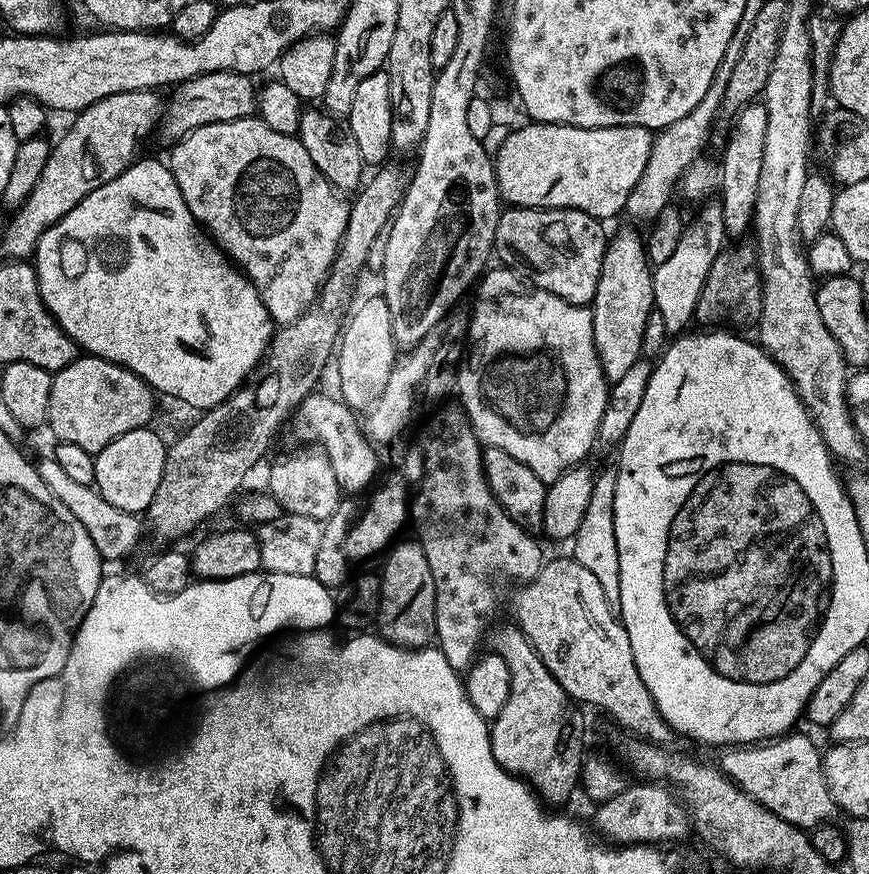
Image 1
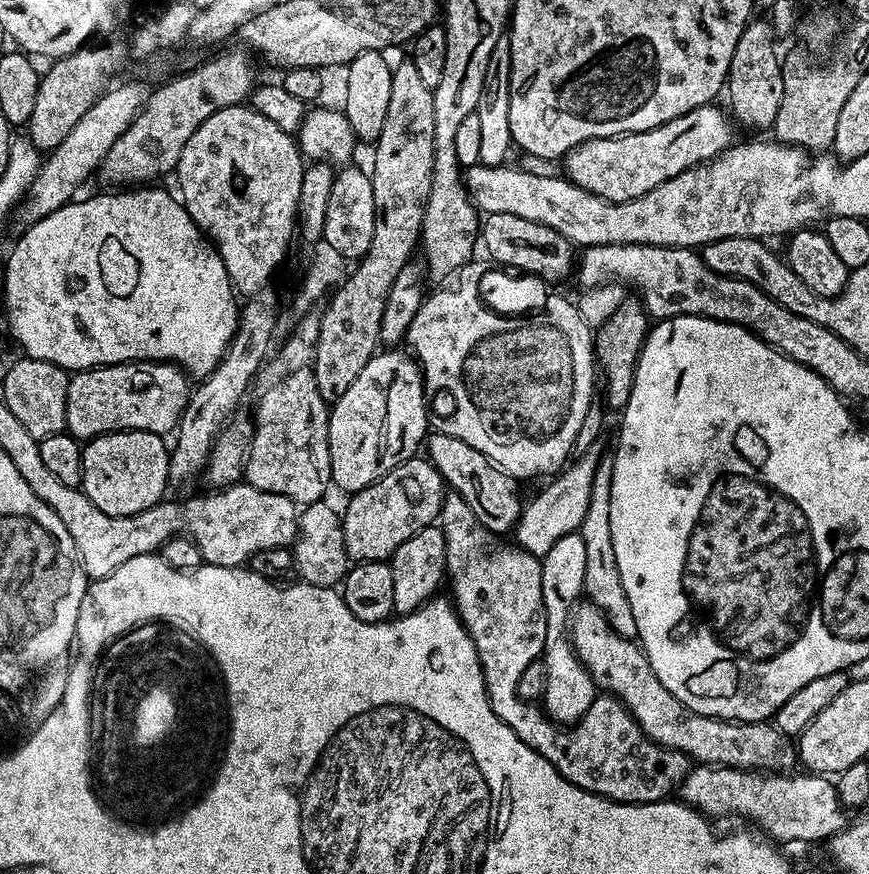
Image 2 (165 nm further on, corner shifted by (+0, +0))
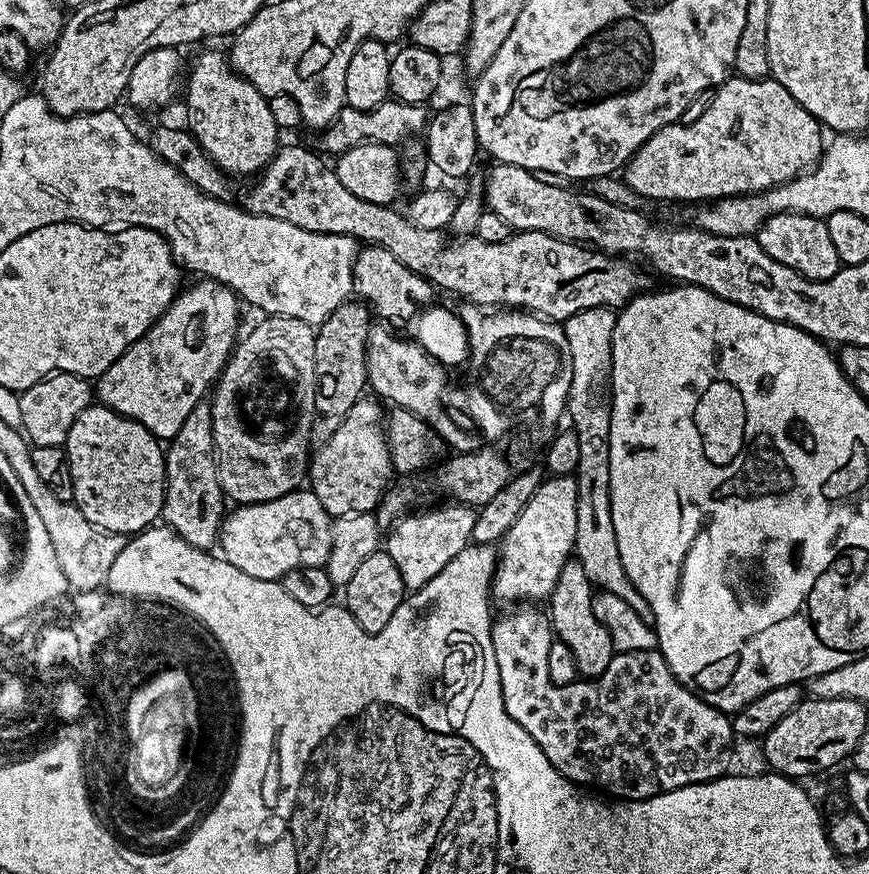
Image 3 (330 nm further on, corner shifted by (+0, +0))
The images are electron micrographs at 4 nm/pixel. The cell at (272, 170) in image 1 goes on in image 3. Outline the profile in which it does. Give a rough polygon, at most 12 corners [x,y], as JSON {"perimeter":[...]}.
{"perimeter":[[225,53],[187,73],[187,127],[233,177],[278,151],[268,97]]}

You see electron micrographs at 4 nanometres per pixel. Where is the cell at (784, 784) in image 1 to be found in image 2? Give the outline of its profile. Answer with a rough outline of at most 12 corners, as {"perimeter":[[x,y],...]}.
{"perimeter":[[591,602],[570,639],[601,693],[655,744],[696,764],[787,773],[772,722],[690,710],[635,639]]}

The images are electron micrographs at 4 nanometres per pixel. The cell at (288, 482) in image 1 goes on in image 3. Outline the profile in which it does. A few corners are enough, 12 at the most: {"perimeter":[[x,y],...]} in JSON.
{"perimeter":[[263,317],[210,403],[229,501],[295,492],[316,414],[313,325]]}

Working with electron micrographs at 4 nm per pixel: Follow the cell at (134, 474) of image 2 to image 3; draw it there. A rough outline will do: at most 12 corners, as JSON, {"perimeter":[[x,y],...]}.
{"perimeter":[[94,402],[70,426],[74,504],[135,534],[164,510],[161,441]]}

